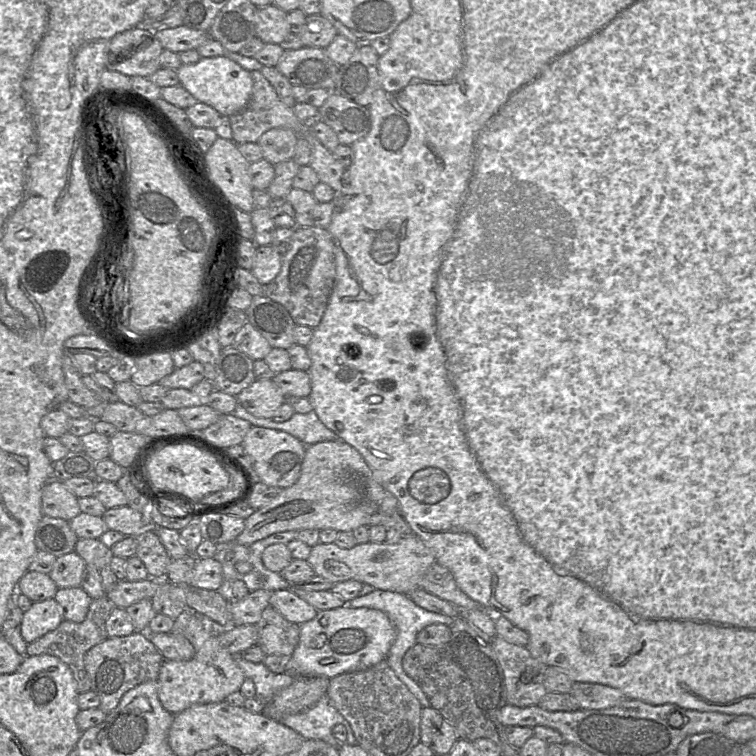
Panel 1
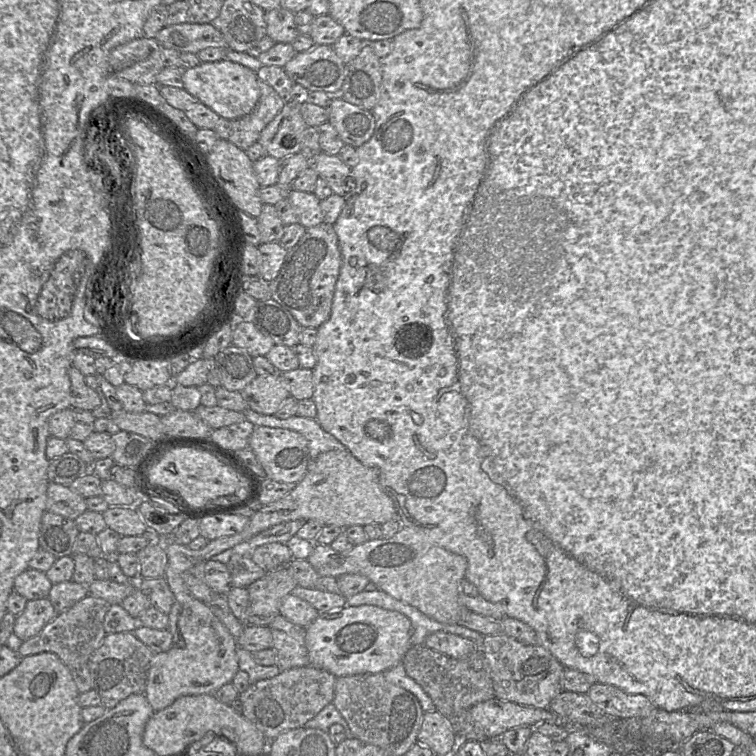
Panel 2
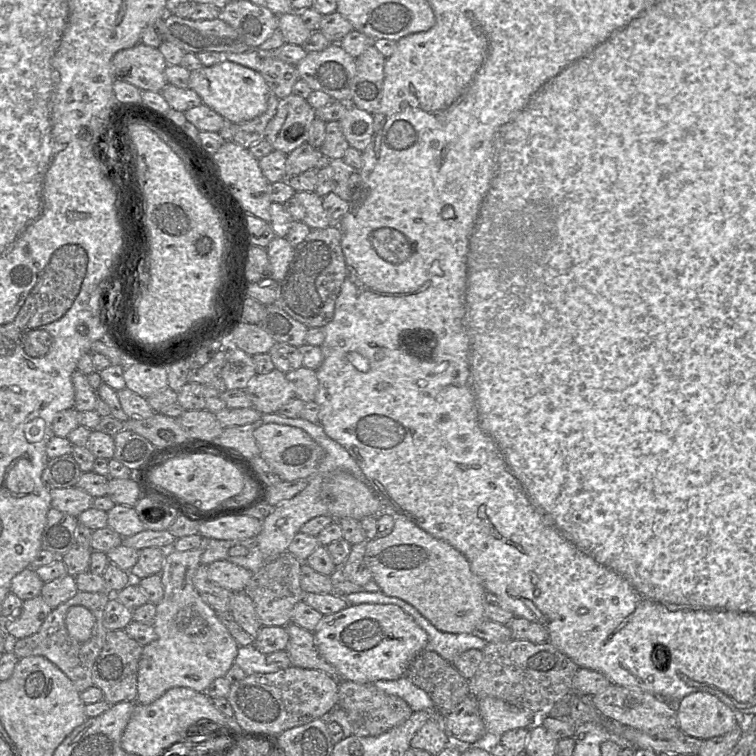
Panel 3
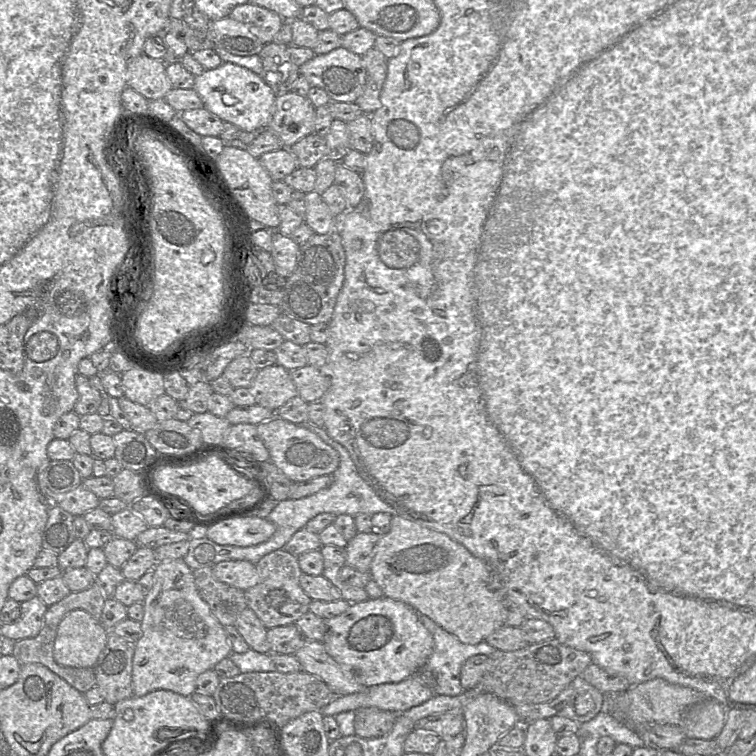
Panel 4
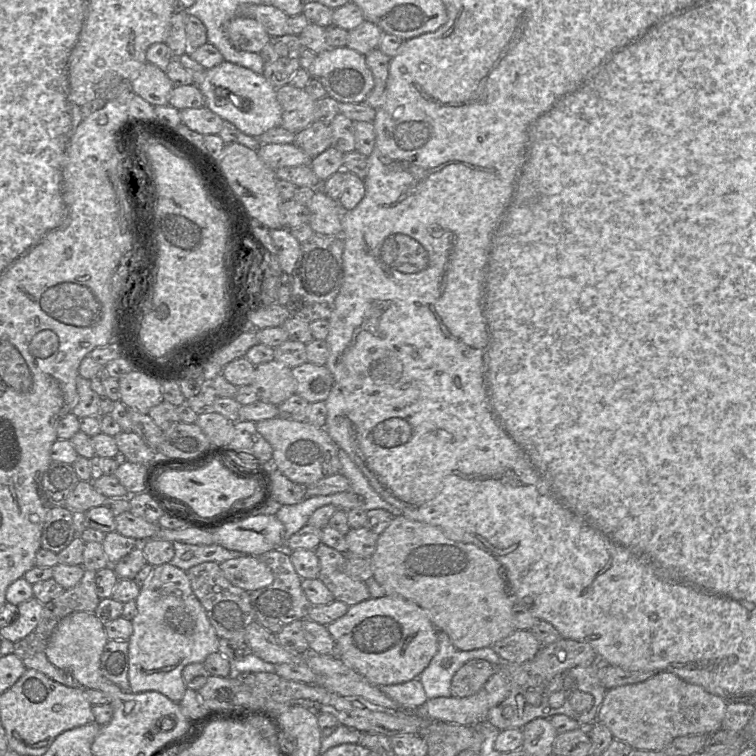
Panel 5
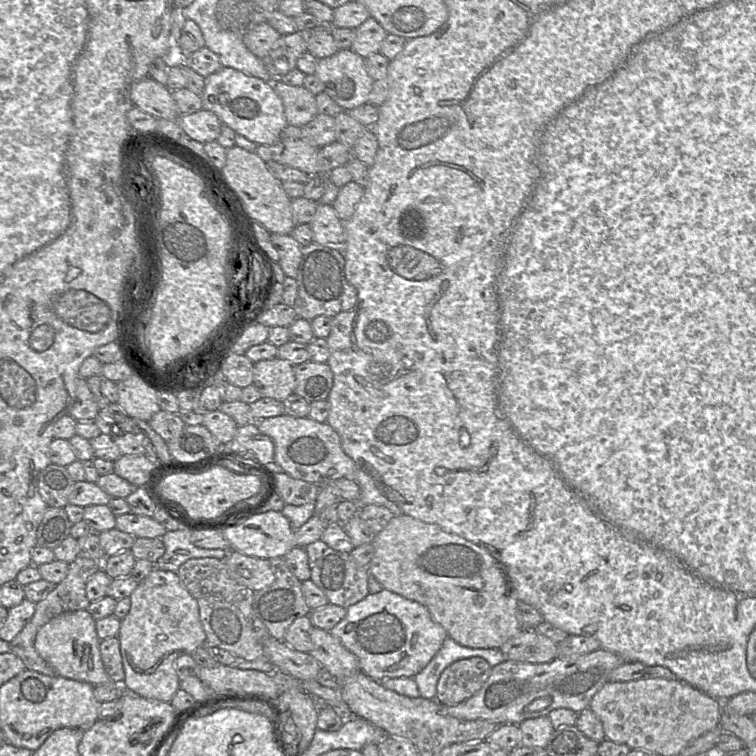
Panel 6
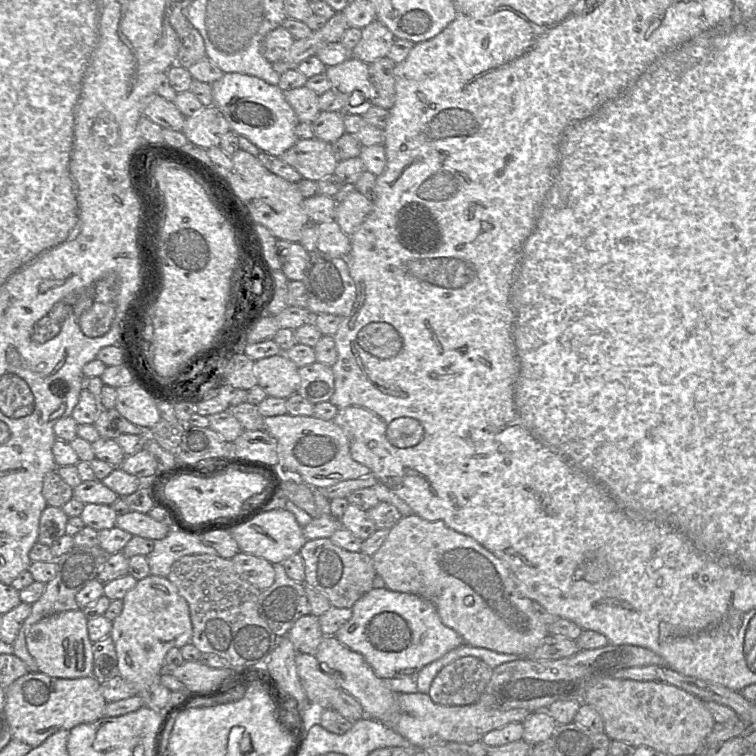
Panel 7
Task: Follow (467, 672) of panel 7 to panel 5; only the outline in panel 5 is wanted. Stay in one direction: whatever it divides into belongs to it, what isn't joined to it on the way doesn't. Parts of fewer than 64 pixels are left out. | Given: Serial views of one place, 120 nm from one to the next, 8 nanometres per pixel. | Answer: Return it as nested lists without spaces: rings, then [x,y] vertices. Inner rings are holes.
[[[484,659],[466,662],[453,676],[451,696],[468,697],[478,692],[495,671],[495,666]]]

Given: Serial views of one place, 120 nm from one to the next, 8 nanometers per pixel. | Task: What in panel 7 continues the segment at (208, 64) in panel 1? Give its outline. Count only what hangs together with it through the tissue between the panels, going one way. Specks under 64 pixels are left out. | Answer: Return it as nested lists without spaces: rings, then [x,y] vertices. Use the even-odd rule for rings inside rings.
[[[224,73],[211,85],[213,105],[224,115],[231,131],[245,137],[260,151],[280,157],[299,140],[295,133],[299,119],[277,85],[241,73]]]

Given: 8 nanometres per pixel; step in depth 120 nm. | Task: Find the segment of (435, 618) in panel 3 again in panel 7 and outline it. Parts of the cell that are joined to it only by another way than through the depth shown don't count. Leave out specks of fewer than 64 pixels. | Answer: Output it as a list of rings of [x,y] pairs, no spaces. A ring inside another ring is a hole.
[[[415,514],[402,517],[398,523],[390,529],[384,543],[371,558],[373,560],[376,573],[380,575],[385,582],[385,588],[392,591],[415,594],[432,602],[437,609],[442,623],[457,632],[467,645],[486,648],[498,653],[514,654],[519,657],[525,657],[531,655],[532,651],[535,650],[539,643],[549,635],[547,625],[542,623],[533,612],[533,601],[524,596],[518,590],[506,564],[472,537],[449,528],[442,521],[428,521]]]

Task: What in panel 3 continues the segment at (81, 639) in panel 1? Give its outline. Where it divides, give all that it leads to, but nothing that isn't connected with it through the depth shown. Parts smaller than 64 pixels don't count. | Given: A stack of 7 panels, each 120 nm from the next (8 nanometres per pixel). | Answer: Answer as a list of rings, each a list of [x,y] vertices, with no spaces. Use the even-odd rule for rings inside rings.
[[[78,591],[72,598],[52,609],[35,634],[18,639],[13,653],[18,659],[30,656],[43,656],[57,666],[75,685],[78,692],[82,693],[94,686],[92,680],[92,667],[99,656],[107,637],[108,630],[104,625],[104,610],[112,593],[109,592],[82,592]],[[72,606],[85,606],[95,617],[95,627],[91,638],[84,643],[75,641],[69,635],[65,618]]]

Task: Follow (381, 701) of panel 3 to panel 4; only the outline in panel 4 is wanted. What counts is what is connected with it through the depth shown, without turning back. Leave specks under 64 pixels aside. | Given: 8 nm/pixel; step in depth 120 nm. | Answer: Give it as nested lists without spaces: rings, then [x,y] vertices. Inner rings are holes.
[[[376,707],[359,708],[355,710],[355,734],[366,739],[382,737],[393,728],[396,715]]]

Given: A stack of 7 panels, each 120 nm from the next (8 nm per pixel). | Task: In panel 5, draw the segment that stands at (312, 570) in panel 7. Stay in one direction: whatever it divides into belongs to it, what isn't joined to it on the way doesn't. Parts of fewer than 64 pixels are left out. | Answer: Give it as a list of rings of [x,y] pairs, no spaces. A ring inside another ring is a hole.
[[[320,543],[314,550],[319,559],[319,575],[334,599],[349,607],[369,599],[370,593],[363,581],[355,580],[346,572],[347,554]]]

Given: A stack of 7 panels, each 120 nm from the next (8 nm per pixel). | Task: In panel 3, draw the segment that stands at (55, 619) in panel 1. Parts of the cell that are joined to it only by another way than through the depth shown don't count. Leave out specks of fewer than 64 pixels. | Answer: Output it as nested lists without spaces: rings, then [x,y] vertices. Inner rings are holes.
[[[41,595],[23,600],[22,608],[18,614],[4,620],[3,630],[16,639],[29,637],[38,632],[51,611],[52,608]]]

